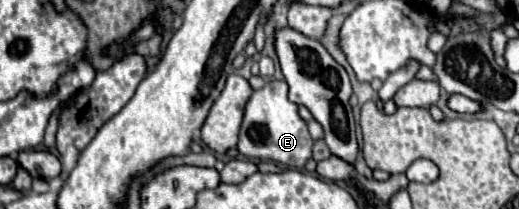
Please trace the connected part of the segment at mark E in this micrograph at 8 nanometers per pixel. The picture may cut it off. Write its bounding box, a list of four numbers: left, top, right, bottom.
[238,81,312,169]

